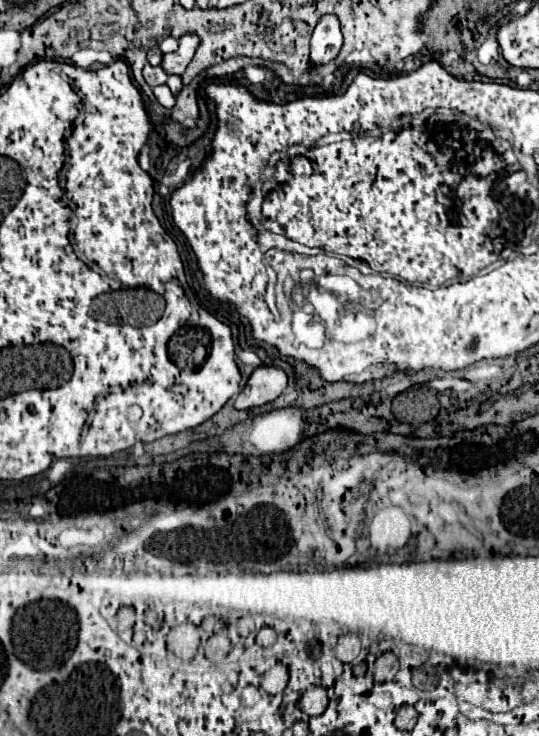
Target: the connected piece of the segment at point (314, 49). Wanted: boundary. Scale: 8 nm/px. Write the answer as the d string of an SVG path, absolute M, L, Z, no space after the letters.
M323 15L311 35L311 63L323 65L333 61L343 45L341 25L335 15Z

